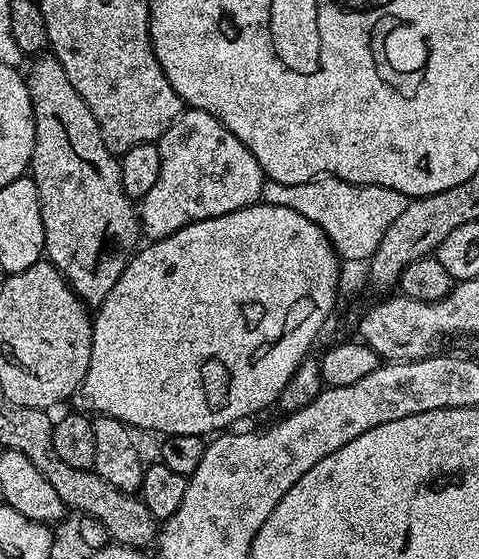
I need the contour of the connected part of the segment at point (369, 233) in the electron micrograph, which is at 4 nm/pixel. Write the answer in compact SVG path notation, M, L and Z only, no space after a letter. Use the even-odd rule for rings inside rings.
M323 176L305 185L279 185L276 181L265 180L262 194L265 202L290 207L306 219L310 219L327 235L332 248L345 262L367 262L378 251L386 227L402 215L406 198L398 191L378 187L377 185L352 185L348 181L339 181L337 177Z

